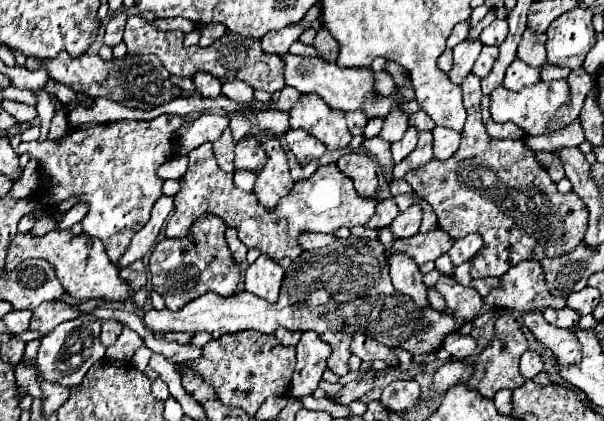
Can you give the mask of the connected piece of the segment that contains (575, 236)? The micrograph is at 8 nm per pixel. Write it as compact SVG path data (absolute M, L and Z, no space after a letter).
M470 73L460 87L462 87L464 105L468 111L460 149L448 161L432 159L424 167L416 167L404 179L412 185L416 195L420 195L432 205L434 213L438 215L440 229L452 235L452 239L462 239L468 233L478 233L484 239L482 249L472 259L472 267L470 267L472 279L500 277L522 259L542 261L546 257L572 253L580 245L588 229L586 203L574 191L568 191L564 195L558 193L556 183L550 179L546 167L542 167L536 161L536 153L530 147L526 147L526 143L492 139L486 133L486 127L482 125L482 119L480 119L480 99L482 99L480 79L476 79L474 73Z

